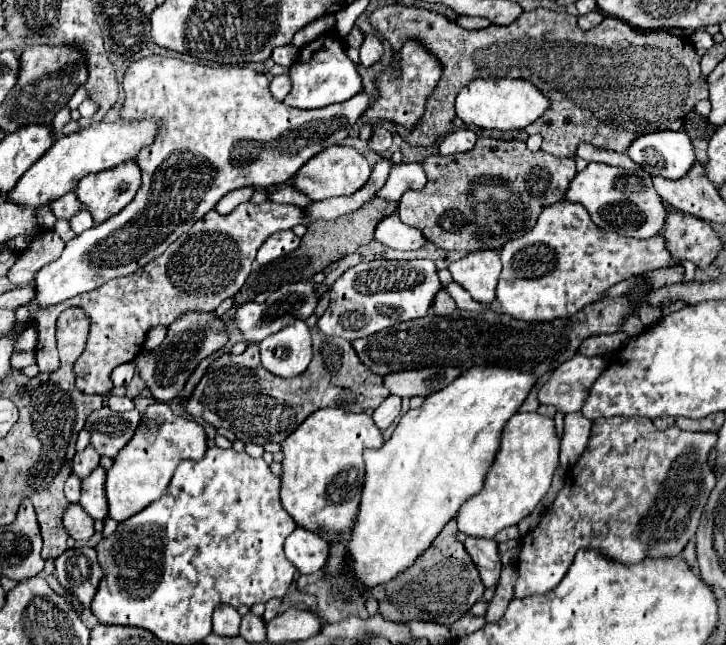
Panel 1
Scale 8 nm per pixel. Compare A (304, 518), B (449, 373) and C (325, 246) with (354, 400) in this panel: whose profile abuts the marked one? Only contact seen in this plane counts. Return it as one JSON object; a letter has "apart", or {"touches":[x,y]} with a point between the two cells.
{"A":{"touches":[319,409]},"B":{"touches":[384,386]},"C":"apart"}

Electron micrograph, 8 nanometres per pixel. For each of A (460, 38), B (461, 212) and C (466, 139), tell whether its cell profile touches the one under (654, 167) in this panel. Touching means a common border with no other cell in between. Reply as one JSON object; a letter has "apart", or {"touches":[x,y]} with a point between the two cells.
{"A":{"touches":[648,132]},"B":"apart","C":"apart"}

